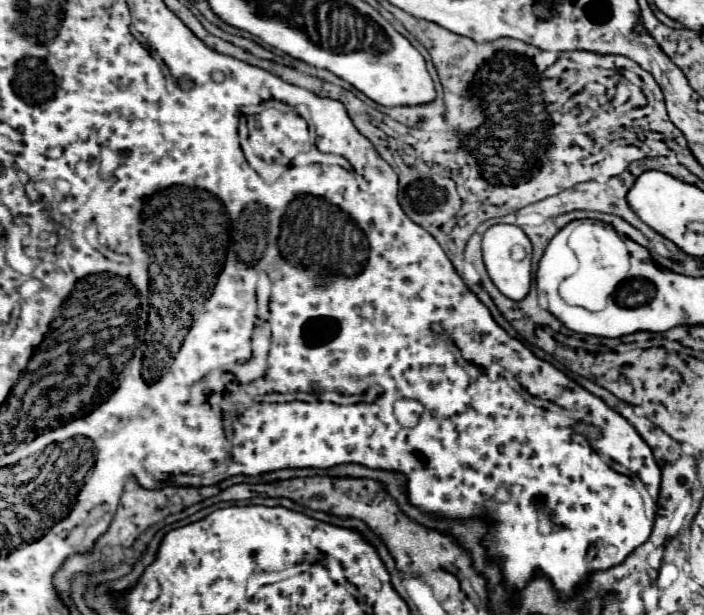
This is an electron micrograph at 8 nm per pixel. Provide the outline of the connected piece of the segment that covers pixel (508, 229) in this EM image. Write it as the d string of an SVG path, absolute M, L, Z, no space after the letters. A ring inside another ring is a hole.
M492 225L484 233L484 239L482 239L482 255L484 255L486 271L488 271L490 279L492 279L492 283L498 287L498 291L502 291L502 295L506 295L512 301L522 301L528 295L530 283L532 283L532 265L530 265L532 245L530 245L530 239L522 233L522 229L516 227L516 225ZM514 245L524 247L526 257L522 261L514 261L510 257L510 249Z

